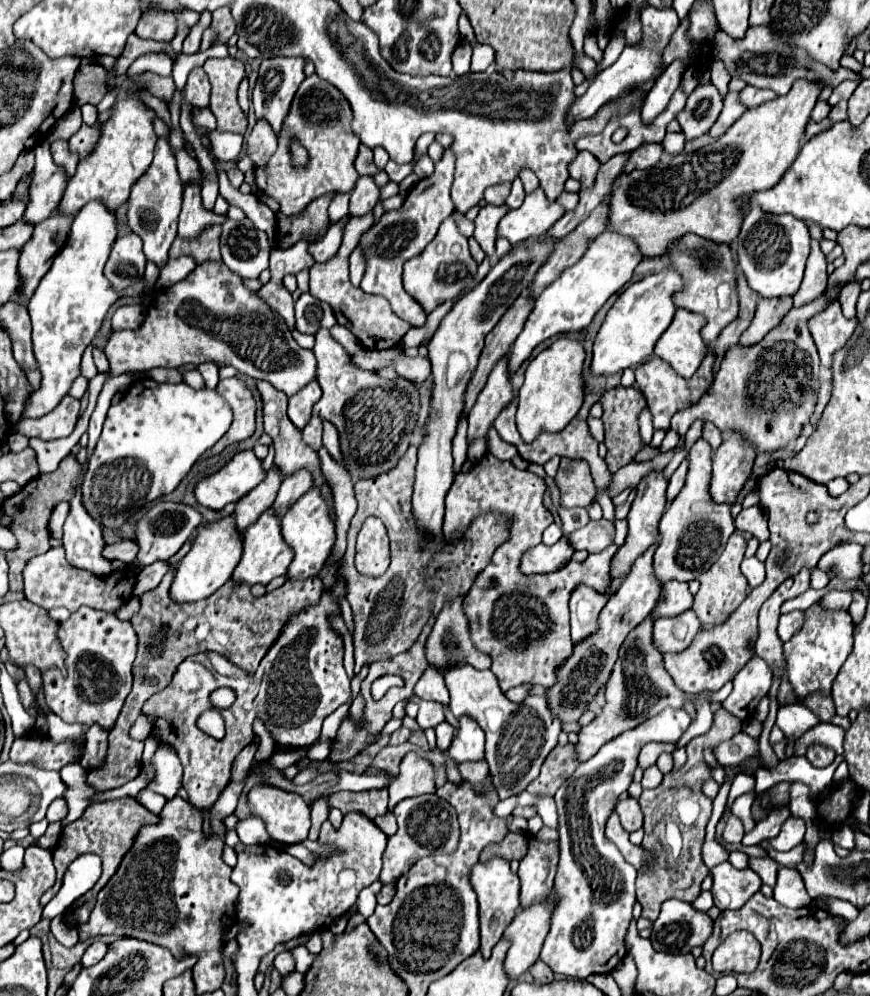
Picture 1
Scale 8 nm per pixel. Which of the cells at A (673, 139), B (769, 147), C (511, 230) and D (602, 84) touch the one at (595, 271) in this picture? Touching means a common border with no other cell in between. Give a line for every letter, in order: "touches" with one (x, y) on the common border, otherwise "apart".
A: apart
B: touches (627, 237)
C: apart
D: apart

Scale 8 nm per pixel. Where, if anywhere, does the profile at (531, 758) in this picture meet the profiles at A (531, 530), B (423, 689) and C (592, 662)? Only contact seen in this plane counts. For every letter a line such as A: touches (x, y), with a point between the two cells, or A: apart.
A: touches (497, 680)
B: touches (447, 689)
C: touches (551, 712)

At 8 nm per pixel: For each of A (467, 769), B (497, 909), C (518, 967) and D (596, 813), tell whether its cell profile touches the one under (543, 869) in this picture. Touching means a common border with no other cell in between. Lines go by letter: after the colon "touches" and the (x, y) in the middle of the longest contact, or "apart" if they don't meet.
A: apart
B: touches (519, 889)
C: touches (537, 902)
D: touches (557, 866)

